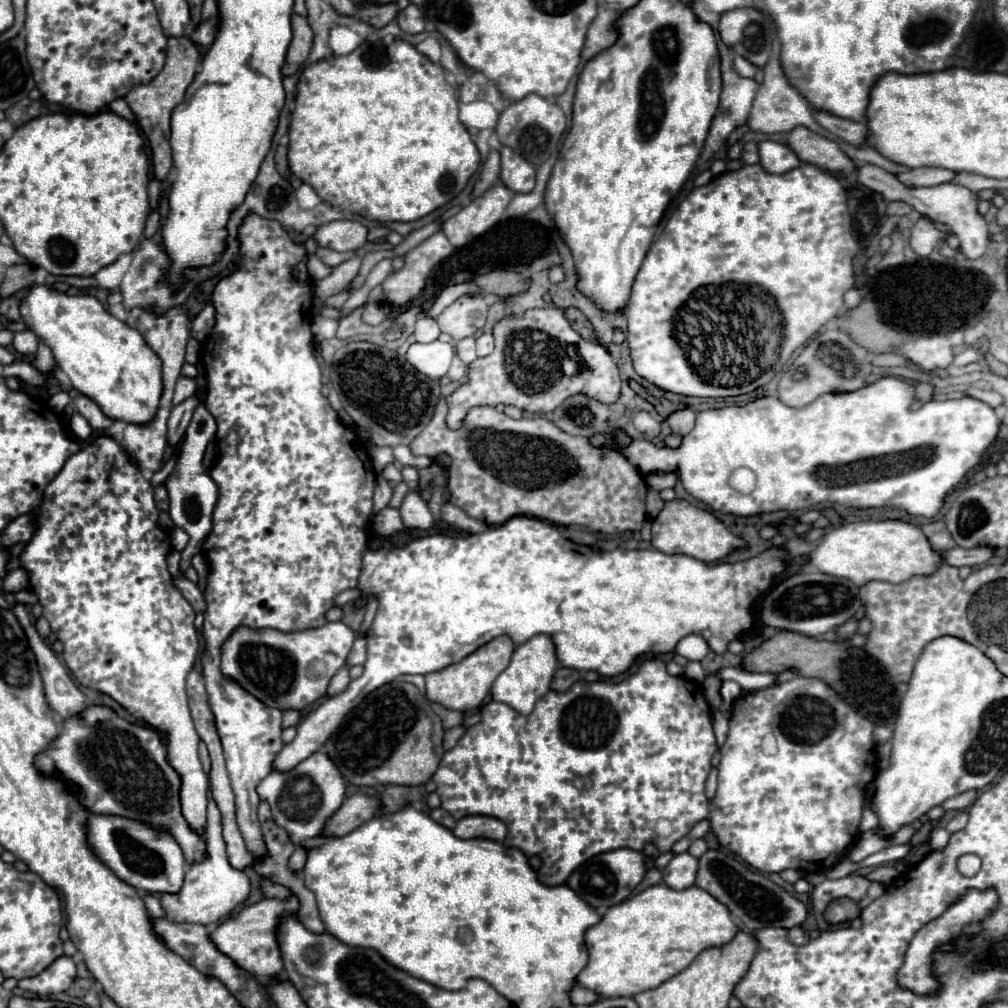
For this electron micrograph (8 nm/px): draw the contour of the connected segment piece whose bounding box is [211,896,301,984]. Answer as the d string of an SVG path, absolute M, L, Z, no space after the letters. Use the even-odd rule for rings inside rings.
M289 896L283 900L263 898L261 902L257 902L253 906L245 906L241 912L237 912L235 916L221 922L213 930L211 940L217 944L217 948L223 954L233 958L237 966L255 974L261 984L271 984L271 982L275 982L275 976L283 970L281 950L279 950L279 940L277 940L277 926L281 924L283 918L297 914L299 906L301 904L299 904L297 896Z

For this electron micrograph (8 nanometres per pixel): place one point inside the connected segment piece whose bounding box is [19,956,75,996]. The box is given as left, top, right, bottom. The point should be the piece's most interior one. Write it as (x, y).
(56, 978)

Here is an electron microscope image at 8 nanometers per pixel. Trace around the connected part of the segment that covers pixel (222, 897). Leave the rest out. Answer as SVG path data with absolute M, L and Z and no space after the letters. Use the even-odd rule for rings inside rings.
M209 794L209 810L207 810L207 856L201 862L195 862L185 874L185 884L179 894L167 896L161 894L161 904L167 912L167 918L173 922L195 922L195 924L217 924L221 918L229 916L239 904L249 898L251 882L241 870L233 870L225 856L225 844L221 838L221 814L211 800Z

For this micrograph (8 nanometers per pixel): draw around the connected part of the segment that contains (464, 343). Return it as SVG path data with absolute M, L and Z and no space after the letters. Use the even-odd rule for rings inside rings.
M463 338L457 342L457 352L459 352L459 358L465 362L465 364L471 364L477 354L475 354L475 338Z

